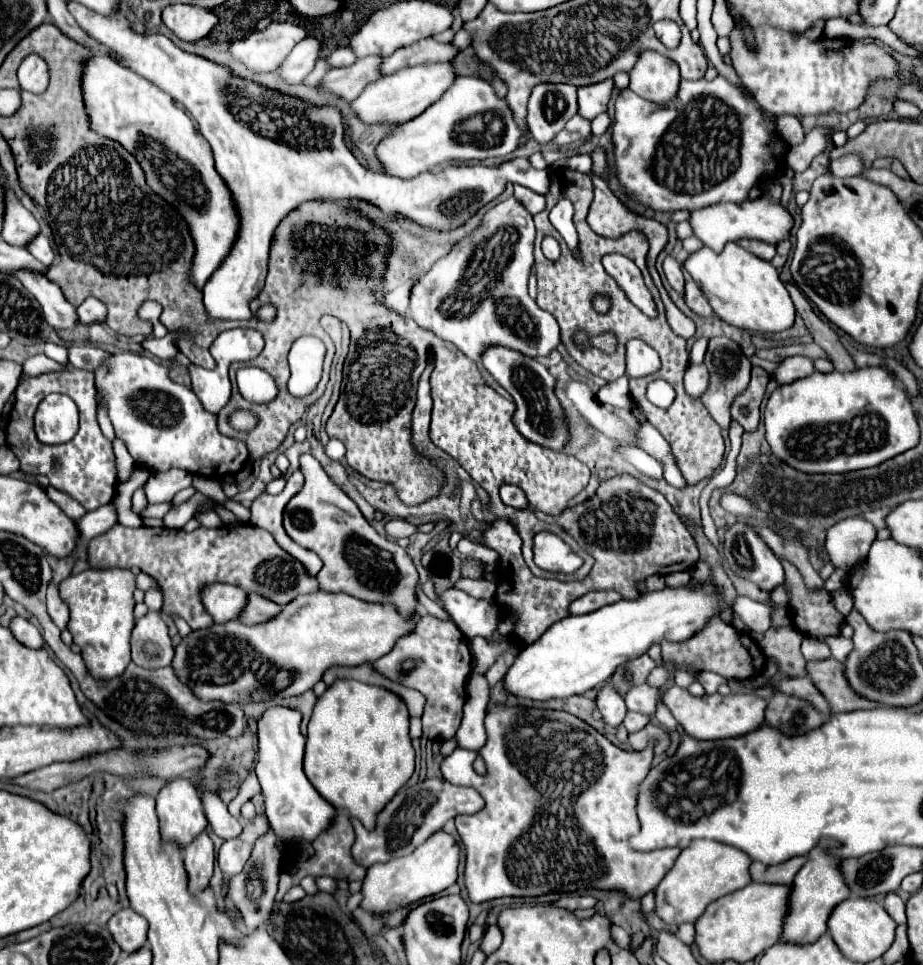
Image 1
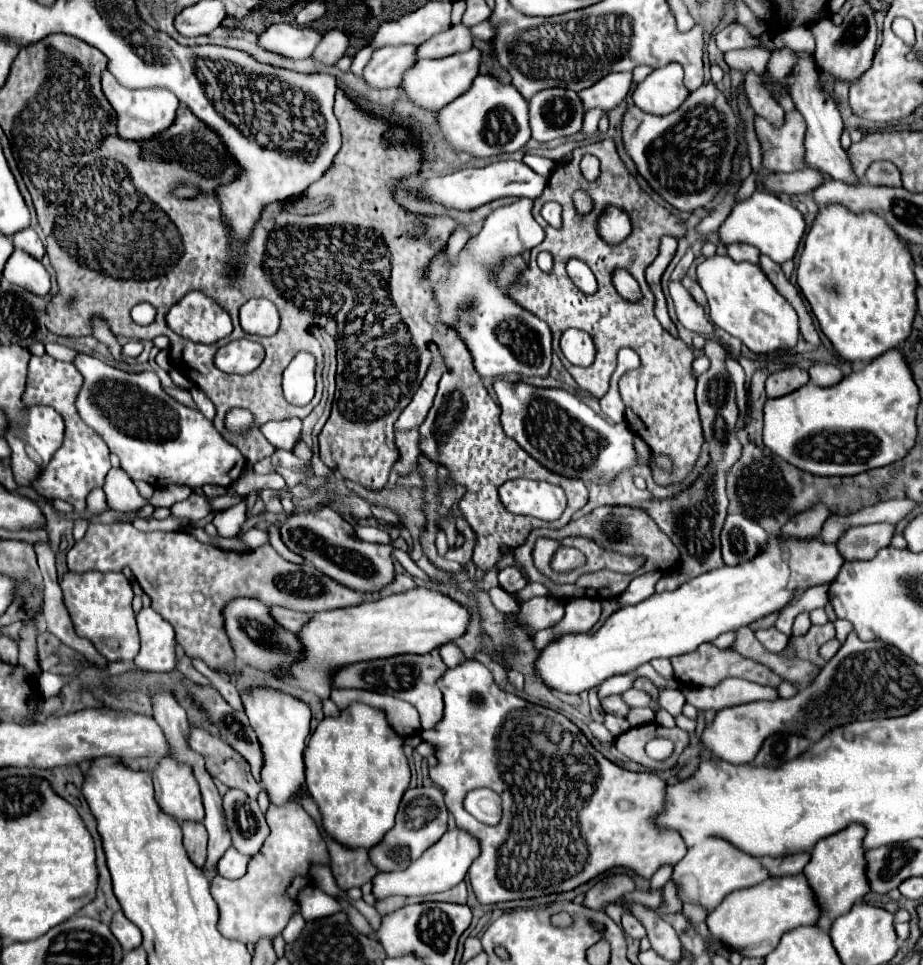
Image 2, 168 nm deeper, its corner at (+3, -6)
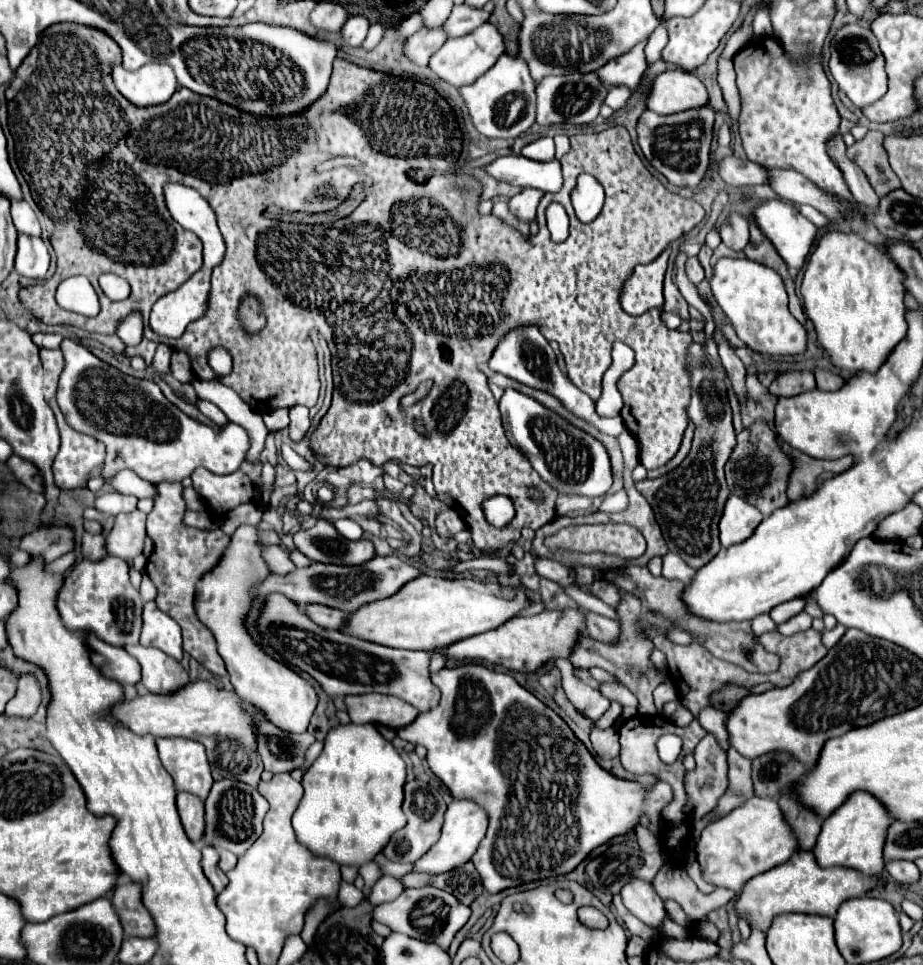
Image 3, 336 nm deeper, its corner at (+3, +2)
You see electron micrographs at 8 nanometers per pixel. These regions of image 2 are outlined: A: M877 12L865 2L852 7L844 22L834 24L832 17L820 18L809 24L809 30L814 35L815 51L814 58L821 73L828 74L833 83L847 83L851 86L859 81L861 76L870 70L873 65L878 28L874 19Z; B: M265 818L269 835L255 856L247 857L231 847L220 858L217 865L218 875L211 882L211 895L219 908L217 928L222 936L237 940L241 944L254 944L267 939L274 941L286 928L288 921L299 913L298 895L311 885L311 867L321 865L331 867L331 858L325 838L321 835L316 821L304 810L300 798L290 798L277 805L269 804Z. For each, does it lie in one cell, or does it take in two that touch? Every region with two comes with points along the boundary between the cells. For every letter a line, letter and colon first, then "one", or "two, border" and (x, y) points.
A: one
B: two, border (251, 857), (247, 862), (246, 871), (240, 877), (232, 879), (218, 875)

